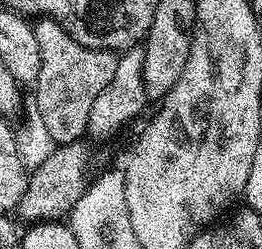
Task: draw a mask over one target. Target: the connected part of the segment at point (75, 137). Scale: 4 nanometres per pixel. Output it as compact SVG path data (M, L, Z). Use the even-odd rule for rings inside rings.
M48 17L38 18L33 23L33 32L35 41L39 41L39 77L35 84L35 110L39 117L43 117L43 125L47 125L47 133L53 138L54 144L78 142L88 132L91 105L95 105L95 97L99 97L99 93L107 89L107 81L115 77L118 56L111 51L92 51L81 47L79 41L72 39L59 23Z

